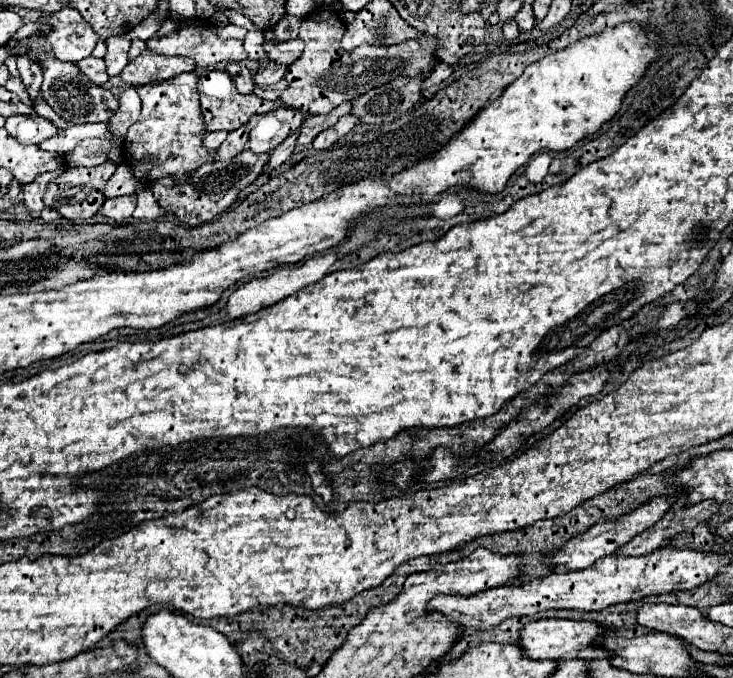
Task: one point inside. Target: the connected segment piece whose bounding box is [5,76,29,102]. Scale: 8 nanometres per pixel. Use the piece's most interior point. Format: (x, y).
(14, 84)

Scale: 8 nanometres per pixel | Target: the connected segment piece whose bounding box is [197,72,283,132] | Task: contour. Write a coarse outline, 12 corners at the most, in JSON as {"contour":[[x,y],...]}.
{"contour":[[227,72],[199,78],[207,130],[237,130],[281,100],[239,94]]}

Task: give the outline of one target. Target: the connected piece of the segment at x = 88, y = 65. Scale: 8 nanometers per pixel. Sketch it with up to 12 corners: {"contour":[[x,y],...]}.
{"contour":[[93,56],[77,62],[91,82],[97,86],[109,80],[105,62]]}

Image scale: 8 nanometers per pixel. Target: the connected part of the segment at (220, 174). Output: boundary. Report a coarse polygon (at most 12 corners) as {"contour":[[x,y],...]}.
{"contour":[[243,150],[173,186],[151,190],[161,208],[195,228],[227,212],[259,178],[269,154]]}

